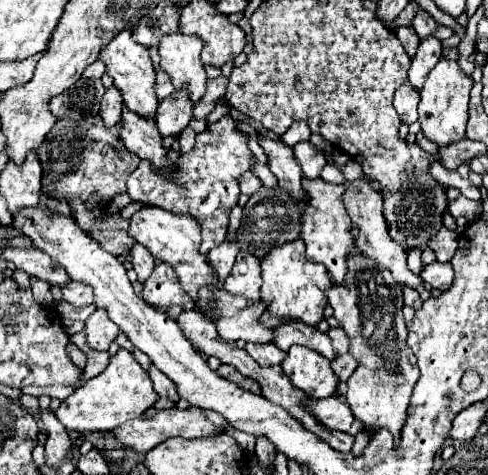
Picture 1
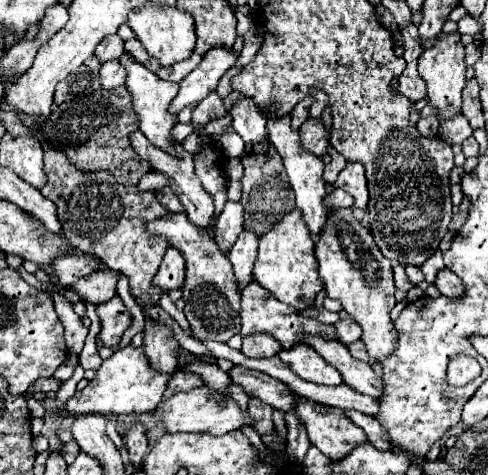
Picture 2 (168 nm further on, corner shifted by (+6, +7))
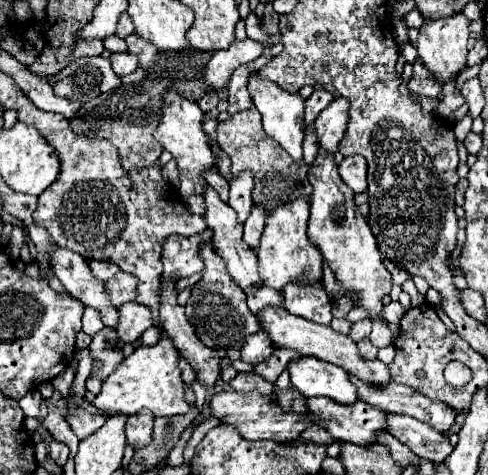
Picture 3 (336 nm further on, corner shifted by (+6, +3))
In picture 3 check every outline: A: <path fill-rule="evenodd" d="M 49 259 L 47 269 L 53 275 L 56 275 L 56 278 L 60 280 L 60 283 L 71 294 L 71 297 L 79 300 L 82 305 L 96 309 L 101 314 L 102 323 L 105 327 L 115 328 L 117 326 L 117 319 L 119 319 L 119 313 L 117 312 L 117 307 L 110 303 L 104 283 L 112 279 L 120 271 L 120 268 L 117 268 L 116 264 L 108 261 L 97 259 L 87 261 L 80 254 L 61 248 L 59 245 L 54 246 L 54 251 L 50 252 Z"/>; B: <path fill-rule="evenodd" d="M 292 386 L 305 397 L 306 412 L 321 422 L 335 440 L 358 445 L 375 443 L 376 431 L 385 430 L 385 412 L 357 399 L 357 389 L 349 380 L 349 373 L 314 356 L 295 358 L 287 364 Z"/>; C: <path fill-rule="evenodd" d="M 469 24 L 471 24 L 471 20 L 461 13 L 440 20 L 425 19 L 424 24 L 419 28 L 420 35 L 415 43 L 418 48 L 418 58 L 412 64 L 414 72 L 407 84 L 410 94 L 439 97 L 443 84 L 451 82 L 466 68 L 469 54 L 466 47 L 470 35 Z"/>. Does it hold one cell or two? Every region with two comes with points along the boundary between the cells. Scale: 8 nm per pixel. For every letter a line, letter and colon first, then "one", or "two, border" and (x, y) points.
A: two, border (88, 261), (91, 273), (103, 283)
B: two, border (305, 397), (323, 395), (344, 404), (349, 404), (357, 399)
C: two, border (419, 57), (422, 65), (442, 85)

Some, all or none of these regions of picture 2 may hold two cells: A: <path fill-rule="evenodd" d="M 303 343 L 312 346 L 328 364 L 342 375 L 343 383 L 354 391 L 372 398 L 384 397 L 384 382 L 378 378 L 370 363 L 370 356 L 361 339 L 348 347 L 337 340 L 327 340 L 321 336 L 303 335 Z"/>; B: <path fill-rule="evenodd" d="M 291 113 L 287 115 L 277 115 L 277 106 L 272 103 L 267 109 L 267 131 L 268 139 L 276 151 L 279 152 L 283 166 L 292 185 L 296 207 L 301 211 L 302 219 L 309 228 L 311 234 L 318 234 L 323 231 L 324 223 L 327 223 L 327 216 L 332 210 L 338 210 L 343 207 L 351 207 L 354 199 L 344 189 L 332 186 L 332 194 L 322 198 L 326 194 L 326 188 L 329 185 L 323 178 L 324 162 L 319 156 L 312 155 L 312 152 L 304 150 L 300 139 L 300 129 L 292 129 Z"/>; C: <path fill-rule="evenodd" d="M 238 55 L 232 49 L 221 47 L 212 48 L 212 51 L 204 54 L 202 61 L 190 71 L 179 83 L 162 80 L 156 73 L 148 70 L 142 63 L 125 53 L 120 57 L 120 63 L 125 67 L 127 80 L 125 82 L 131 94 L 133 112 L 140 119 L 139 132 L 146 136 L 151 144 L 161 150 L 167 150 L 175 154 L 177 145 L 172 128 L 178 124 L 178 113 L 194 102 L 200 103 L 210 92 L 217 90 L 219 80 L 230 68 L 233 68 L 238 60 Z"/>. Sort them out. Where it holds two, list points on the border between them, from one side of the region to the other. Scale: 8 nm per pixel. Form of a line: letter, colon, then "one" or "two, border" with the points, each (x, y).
A: two, border (347, 347), (347, 350), (355, 358), (369, 363)
B: one
C: two, border (179, 82), (179, 88), (169, 103), (168, 108), (173, 114), (177, 115)

